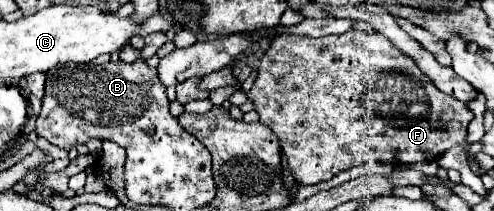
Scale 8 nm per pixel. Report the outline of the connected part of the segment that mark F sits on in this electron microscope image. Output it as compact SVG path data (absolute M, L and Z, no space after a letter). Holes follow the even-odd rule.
M357 29L319 39L299 35L273 39L269 51L261 59L257 79L247 97L255 103L259 121L277 135L281 151L287 157L287 165L293 177L301 183L329 181L337 173L367 161L389 163L395 167L417 161L433 161L455 145L467 145L463 127L467 127L473 119L473 113L465 107L465 103L435 89L435 85L419 69L415 69L413 59L397 51L387 37L377 31L363 33ZM399 93L405 95L405 103L409 99L409 115L401 105L403 99ZM365 97L369 97L369 105L373 105L381 117L365 107Z

